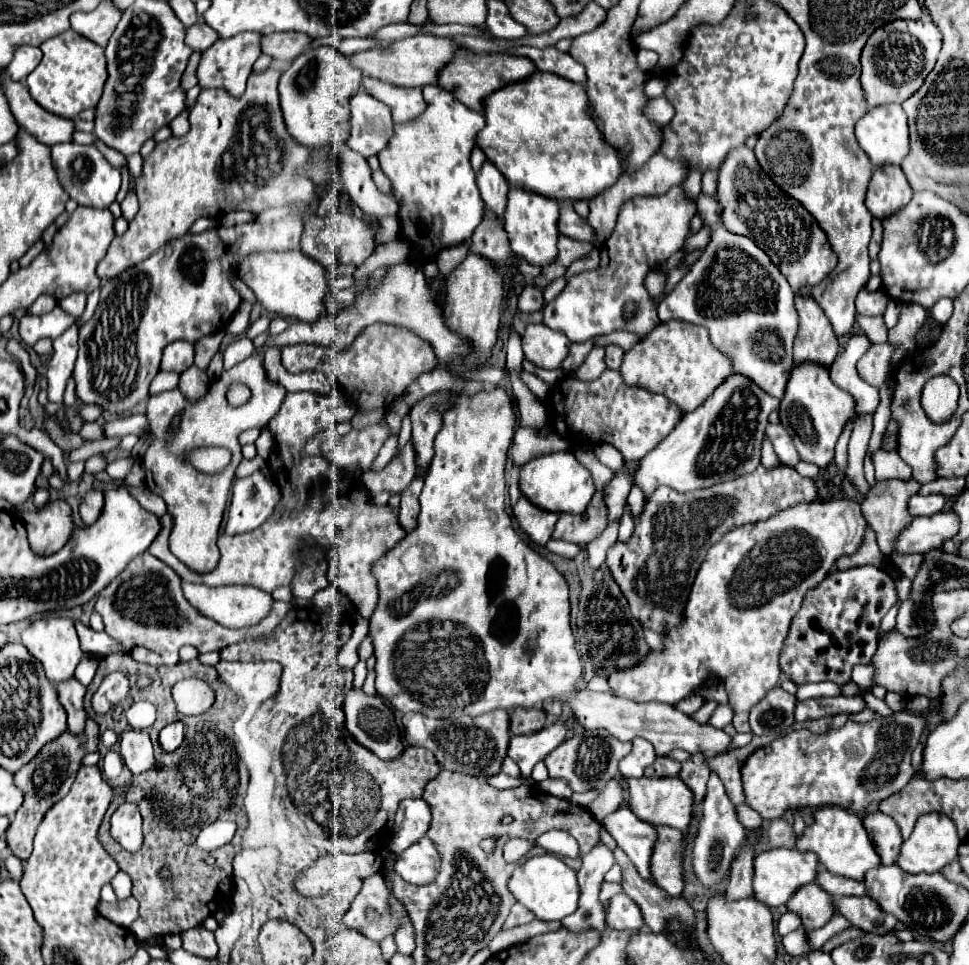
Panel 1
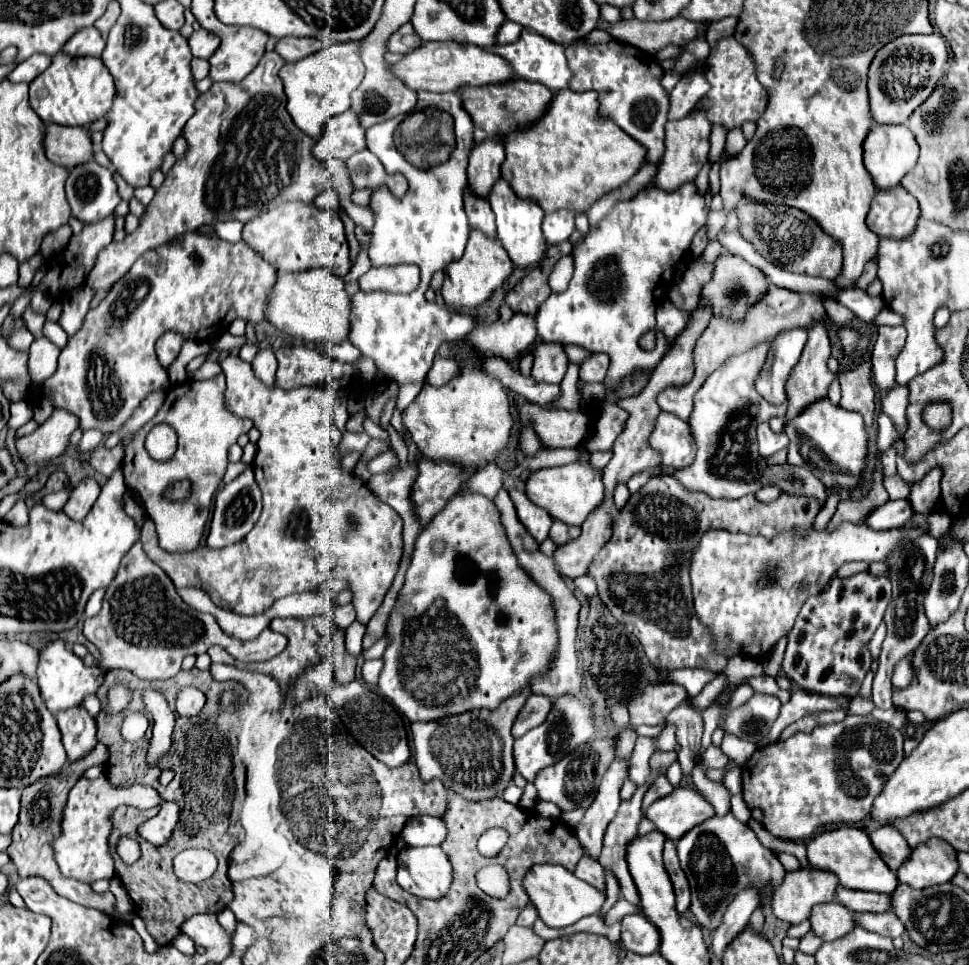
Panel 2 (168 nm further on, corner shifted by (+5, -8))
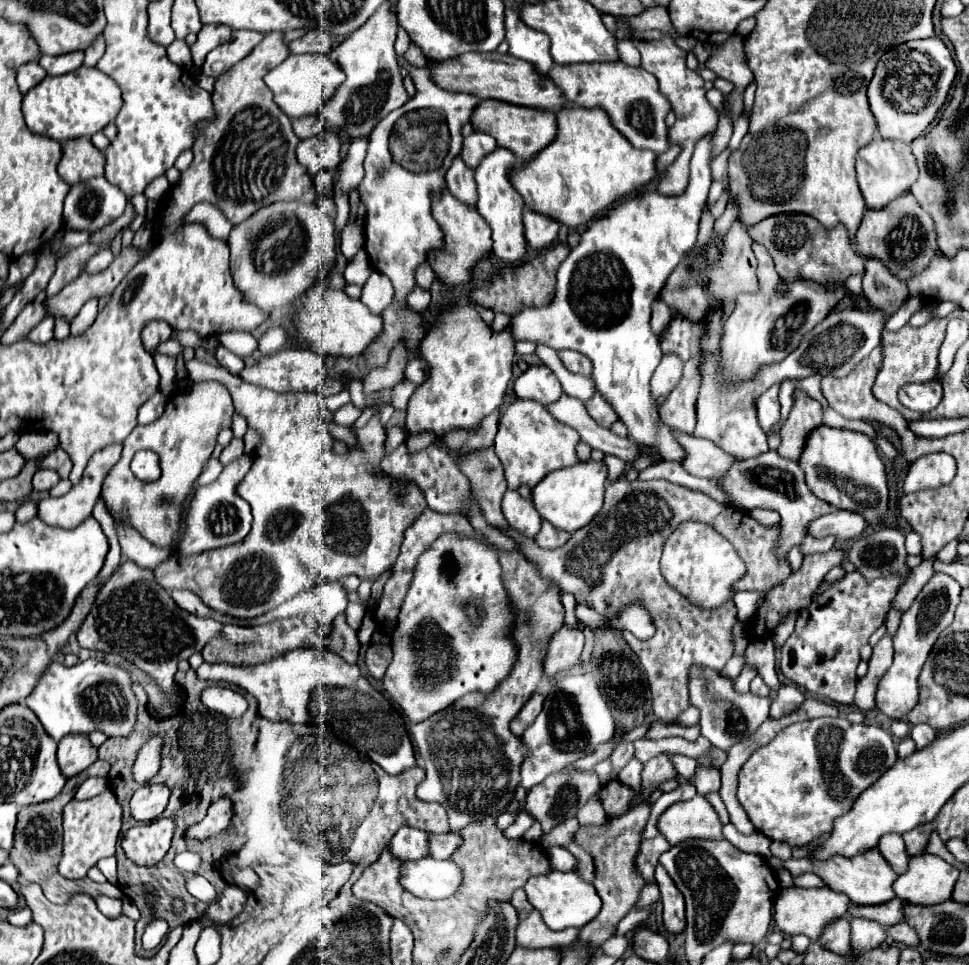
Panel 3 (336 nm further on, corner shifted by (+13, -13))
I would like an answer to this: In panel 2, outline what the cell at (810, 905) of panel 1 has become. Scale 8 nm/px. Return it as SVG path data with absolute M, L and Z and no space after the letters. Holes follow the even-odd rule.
M836 901L826 905L816 905L812 909L810 923L812 923L812 931L822 941L836 941L856 927L852 911L848 911L844 905Z

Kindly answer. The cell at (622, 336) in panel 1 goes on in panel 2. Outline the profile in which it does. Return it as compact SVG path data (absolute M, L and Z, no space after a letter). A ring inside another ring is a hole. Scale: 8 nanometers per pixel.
M575 345L564 346L564 350L570 362L580 364L591 355L591 352Z

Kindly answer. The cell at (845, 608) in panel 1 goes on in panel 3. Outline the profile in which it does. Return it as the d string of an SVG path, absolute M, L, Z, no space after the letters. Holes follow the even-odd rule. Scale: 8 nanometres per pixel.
M852 572L818 592L812 604L800 612L792 636L780 650L780 670L786 680L816 698L832 700L836 704L852 704L860 648L866 646L874 630L884 624L884 616L898 588L900 586L892 576L866 582L860 572Z

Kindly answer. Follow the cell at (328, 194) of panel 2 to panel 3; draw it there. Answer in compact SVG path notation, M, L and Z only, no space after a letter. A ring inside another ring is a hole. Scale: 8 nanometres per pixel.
M320 172L314 178L314 188L316 188L316 196L332 196L332 192L334 192L332 172Z

